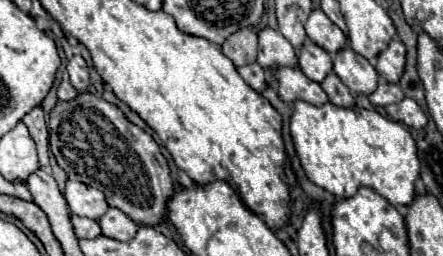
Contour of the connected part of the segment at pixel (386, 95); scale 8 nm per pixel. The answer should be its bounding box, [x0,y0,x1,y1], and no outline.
[368,78,404,106]

